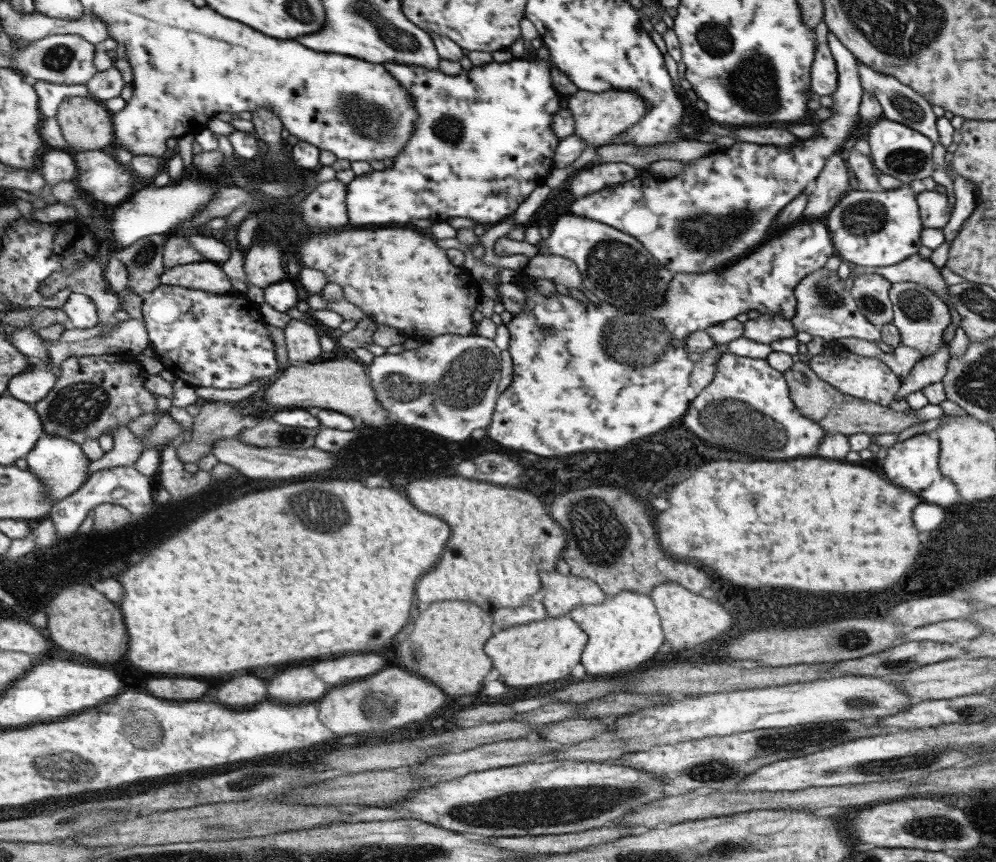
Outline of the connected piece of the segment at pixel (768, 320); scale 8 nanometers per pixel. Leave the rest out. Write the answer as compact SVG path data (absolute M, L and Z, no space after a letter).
M760 313L755 319L747 319L743 322L741 338L769 345L777 339L795 336L795 329L789 319L783 318L777 313Z

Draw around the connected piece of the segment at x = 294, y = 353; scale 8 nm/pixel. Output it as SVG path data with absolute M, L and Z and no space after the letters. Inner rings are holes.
M290 319L282 330L290 364L310 363L321 354L318 343L320 332L311 325Z

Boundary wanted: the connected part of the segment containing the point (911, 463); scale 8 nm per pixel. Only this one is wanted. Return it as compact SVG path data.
M929 432L917 433L903 441L897 441L887 449L886 457L880 461L883 476L889 482L913 492L915 496L919 496L927 504L941 504L941 506L955 504L955 502L959 502L957 487L951 480L943 478L940 473L938 452L938 440Z

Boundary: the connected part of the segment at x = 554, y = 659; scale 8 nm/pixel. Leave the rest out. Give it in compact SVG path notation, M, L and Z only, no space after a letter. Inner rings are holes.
M567 614L562 617L546 616L525 625L515 625L492 634L483 645L483 652L491 658L493 666L501 674L501 682L506 686L520 689L533 688L545 683L567 678L575 664L580 662L580 654L586 643L586 634Z

